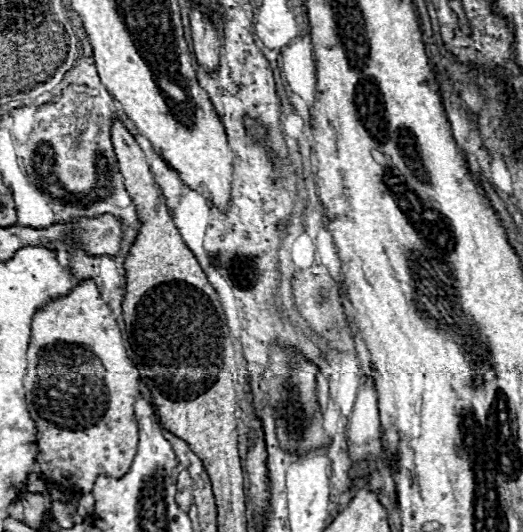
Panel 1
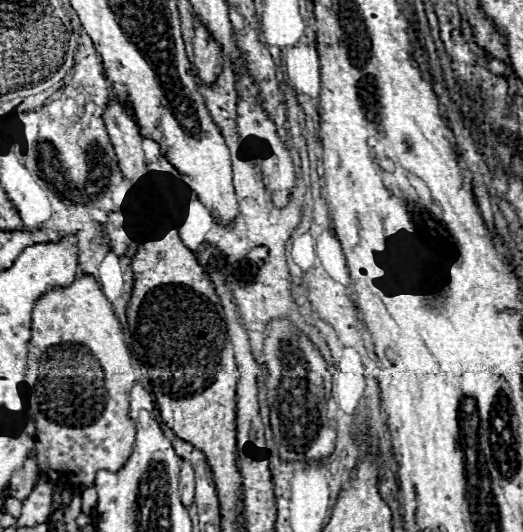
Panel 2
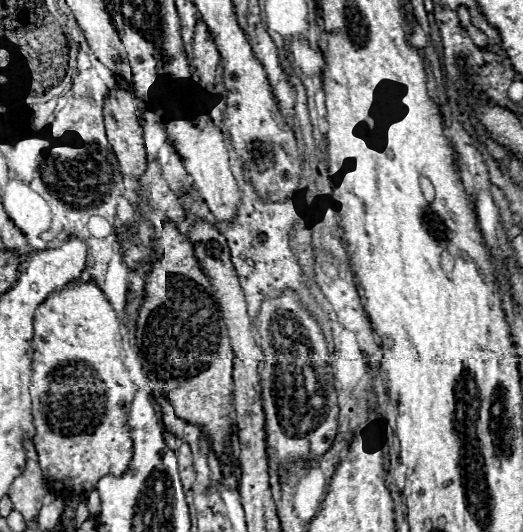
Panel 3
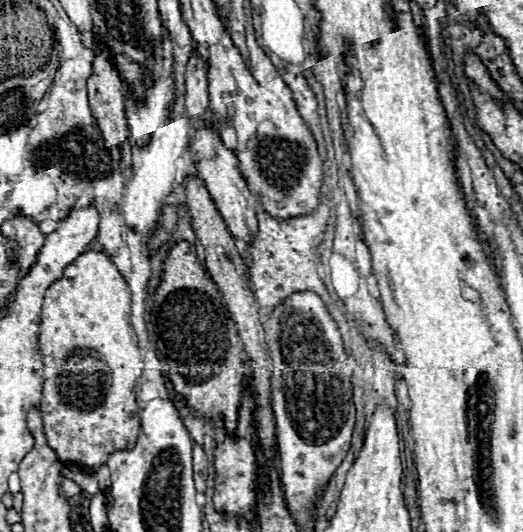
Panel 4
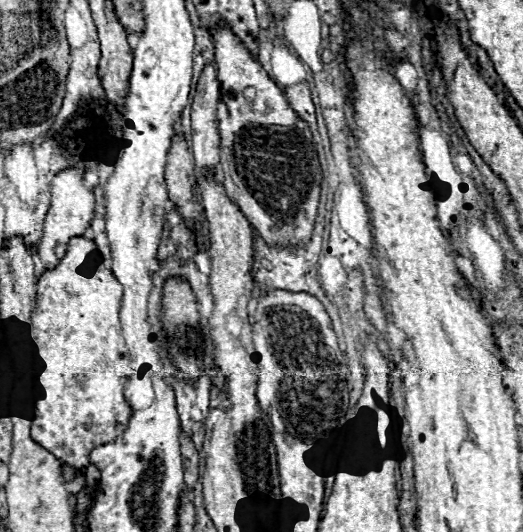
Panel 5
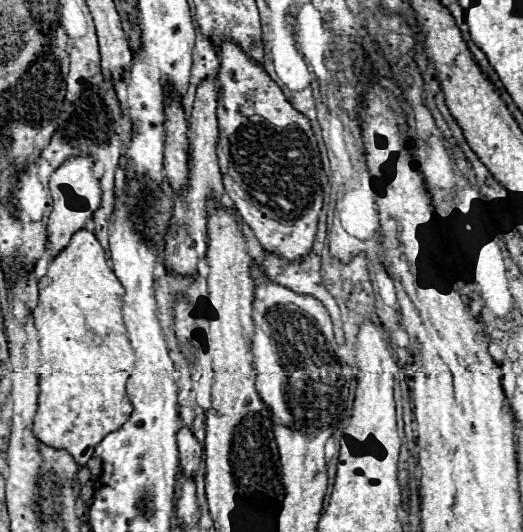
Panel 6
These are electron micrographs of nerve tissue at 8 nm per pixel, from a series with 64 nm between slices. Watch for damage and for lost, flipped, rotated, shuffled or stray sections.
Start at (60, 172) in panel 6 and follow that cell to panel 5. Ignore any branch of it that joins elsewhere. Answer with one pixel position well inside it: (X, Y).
(73, 203)

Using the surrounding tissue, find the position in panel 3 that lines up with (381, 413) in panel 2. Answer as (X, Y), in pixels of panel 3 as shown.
(379, 399)

